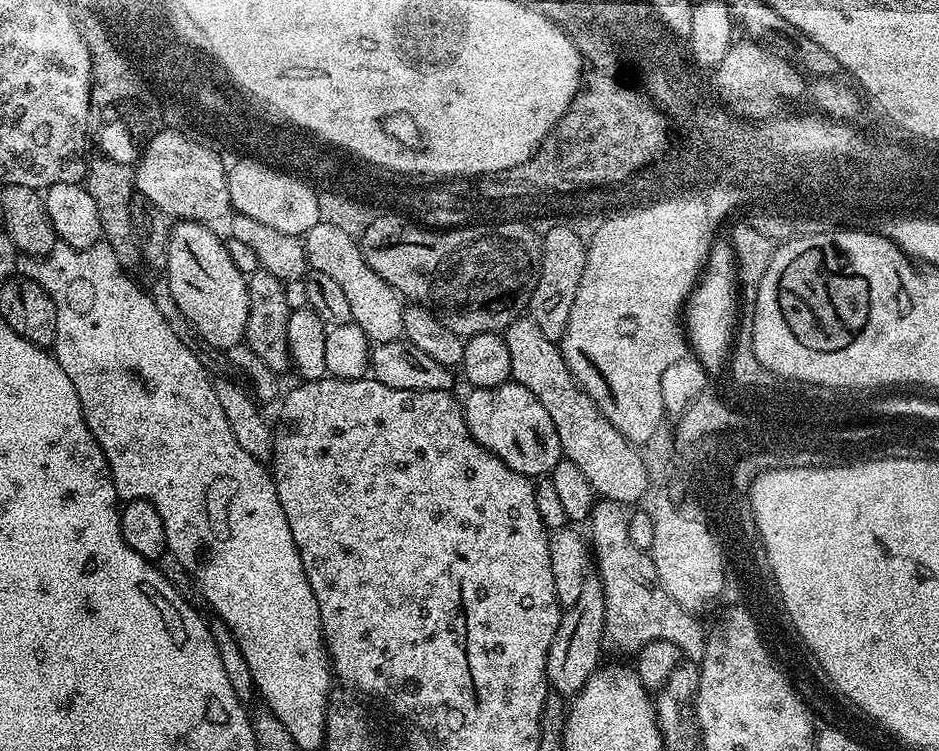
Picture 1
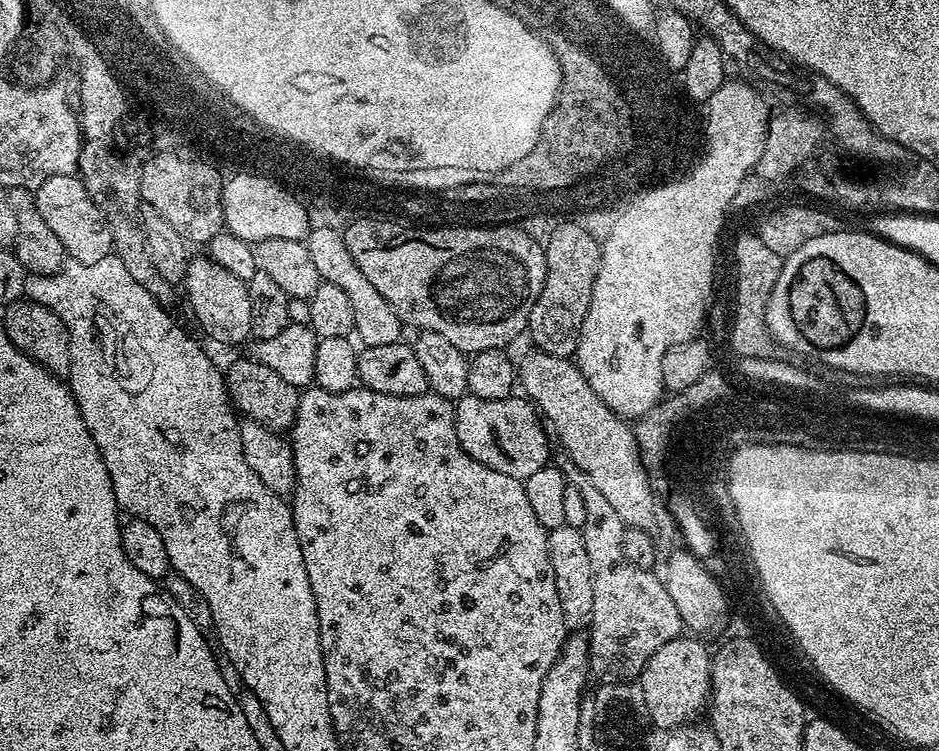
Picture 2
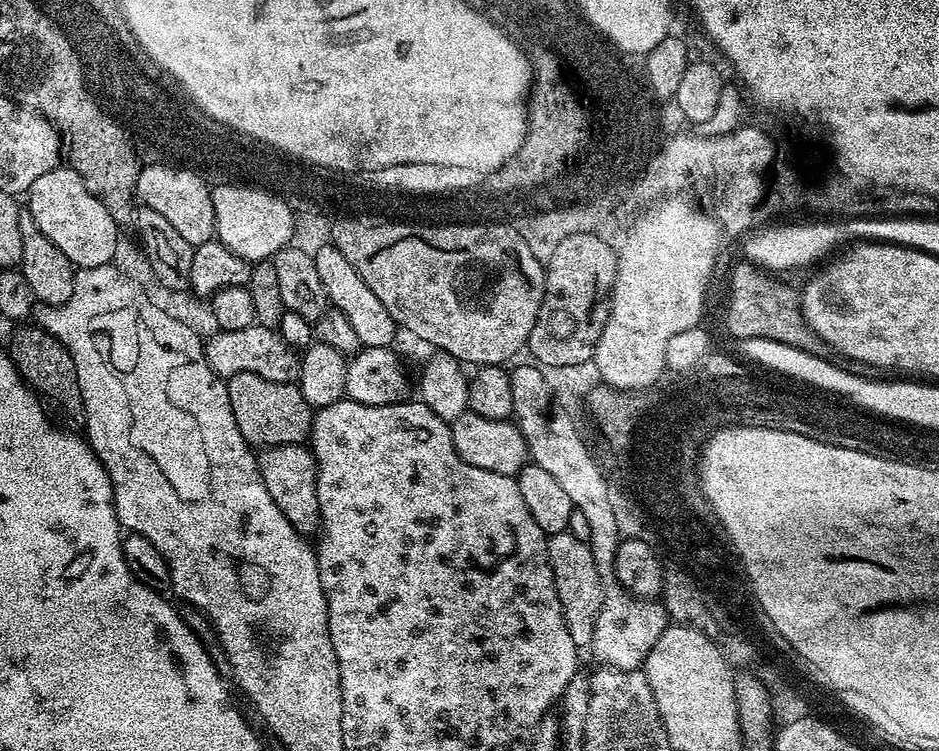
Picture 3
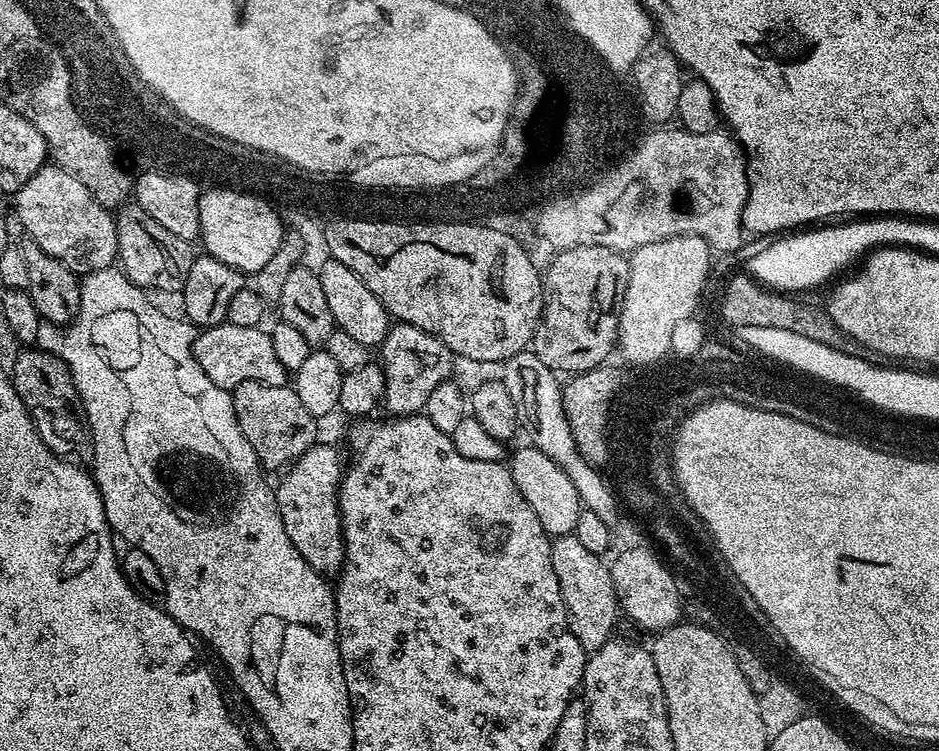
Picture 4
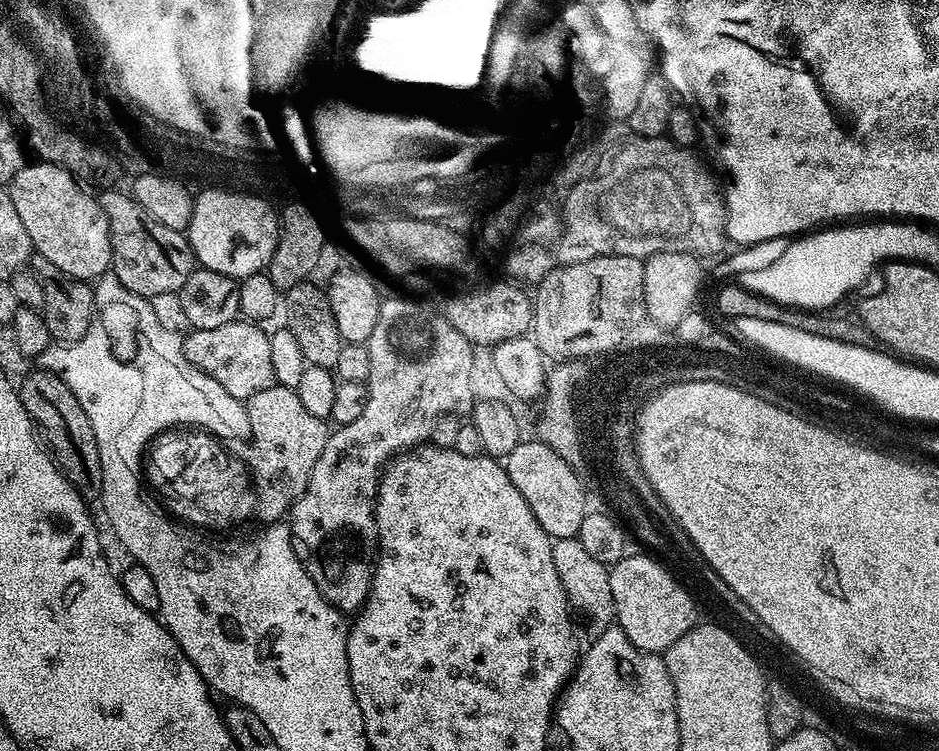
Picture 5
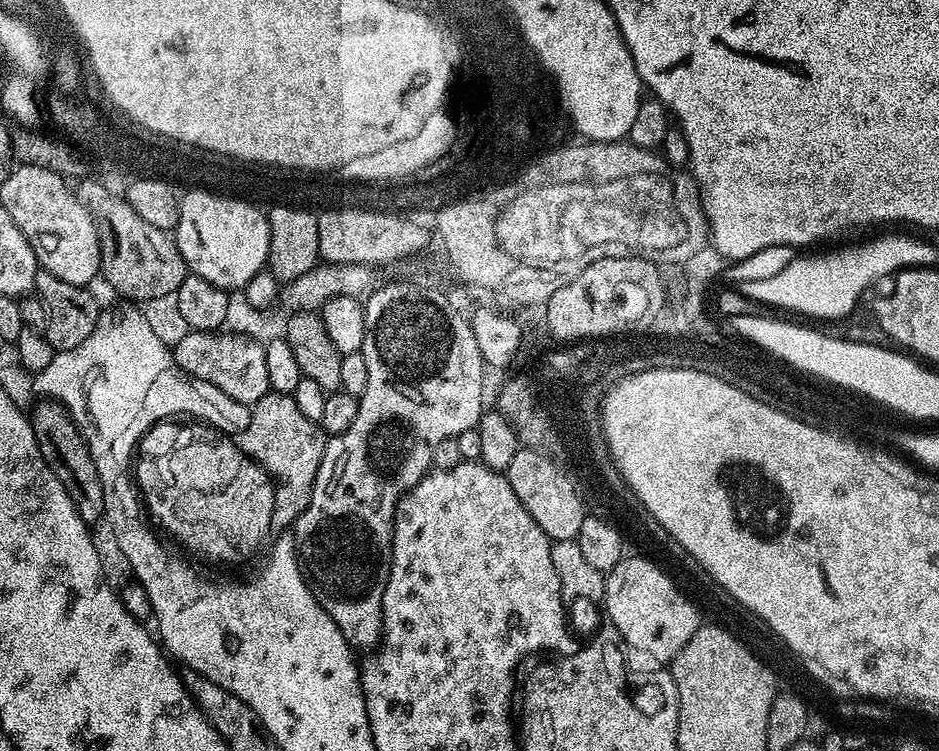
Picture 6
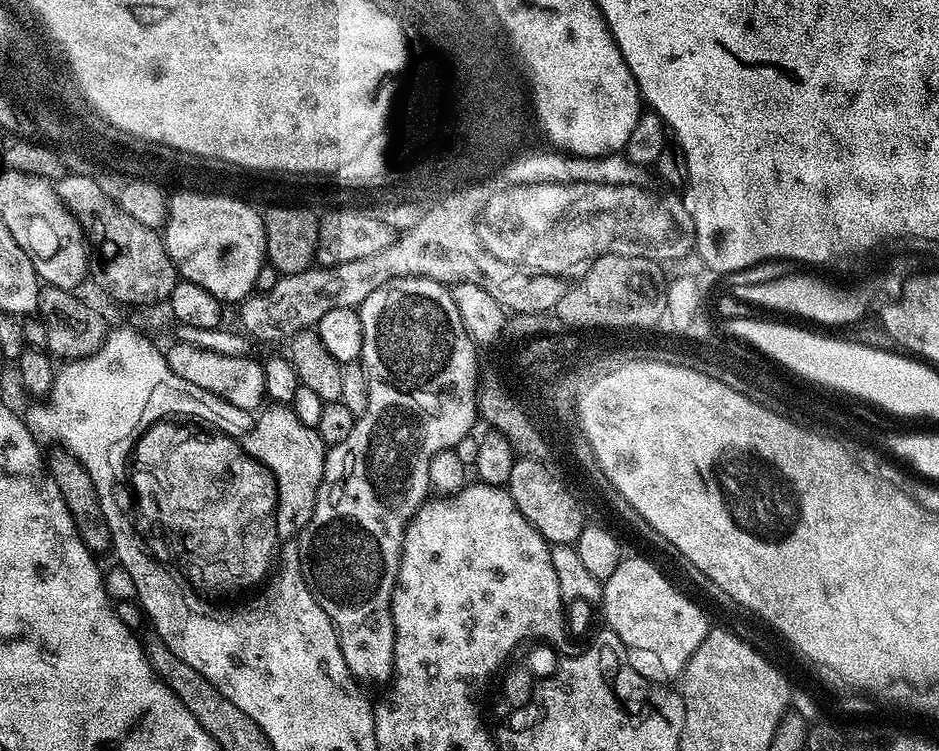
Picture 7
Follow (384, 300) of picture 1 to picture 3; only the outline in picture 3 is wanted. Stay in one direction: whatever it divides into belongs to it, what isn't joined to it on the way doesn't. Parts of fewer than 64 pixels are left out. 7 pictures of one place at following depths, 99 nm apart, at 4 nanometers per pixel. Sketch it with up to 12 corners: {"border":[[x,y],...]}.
{"border":[[329,242],[312,261],[329,305],[361,345],[392,348],[398,325],[346,254]]}

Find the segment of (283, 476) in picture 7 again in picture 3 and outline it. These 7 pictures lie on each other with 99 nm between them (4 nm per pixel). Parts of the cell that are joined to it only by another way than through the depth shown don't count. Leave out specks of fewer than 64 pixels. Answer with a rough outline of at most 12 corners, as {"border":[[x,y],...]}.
{"border":[[249,372],[226,383],[234,422],[261,449],[304,444],[299,383]]}

